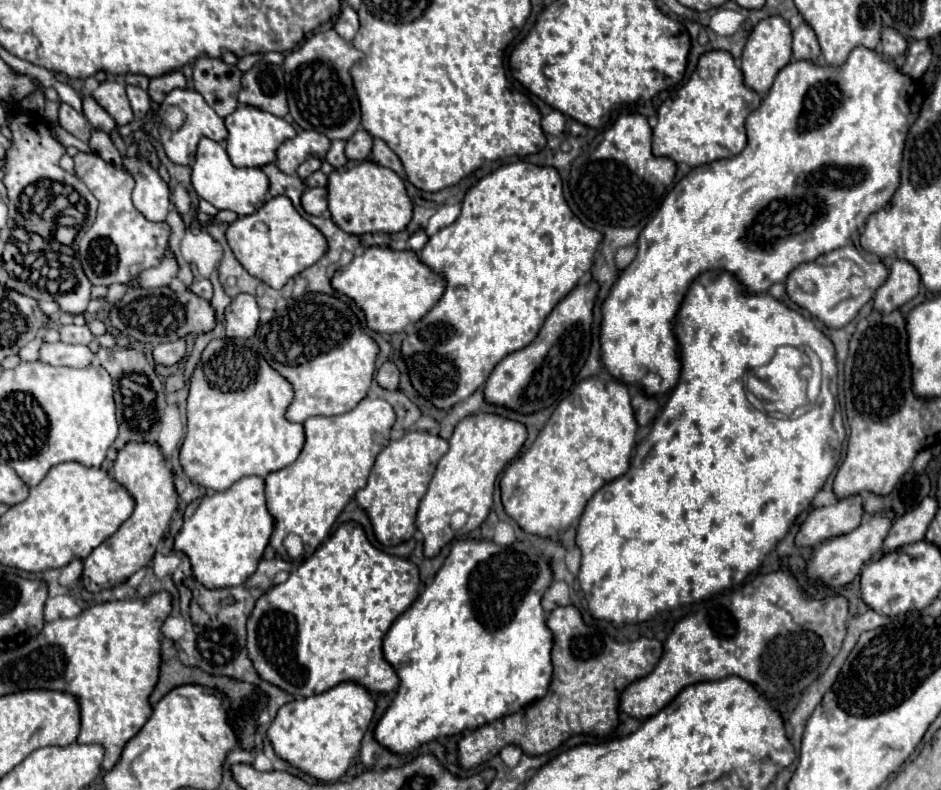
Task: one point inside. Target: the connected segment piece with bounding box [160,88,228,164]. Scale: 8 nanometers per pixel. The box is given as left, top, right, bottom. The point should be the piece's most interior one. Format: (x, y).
(201, 120)

